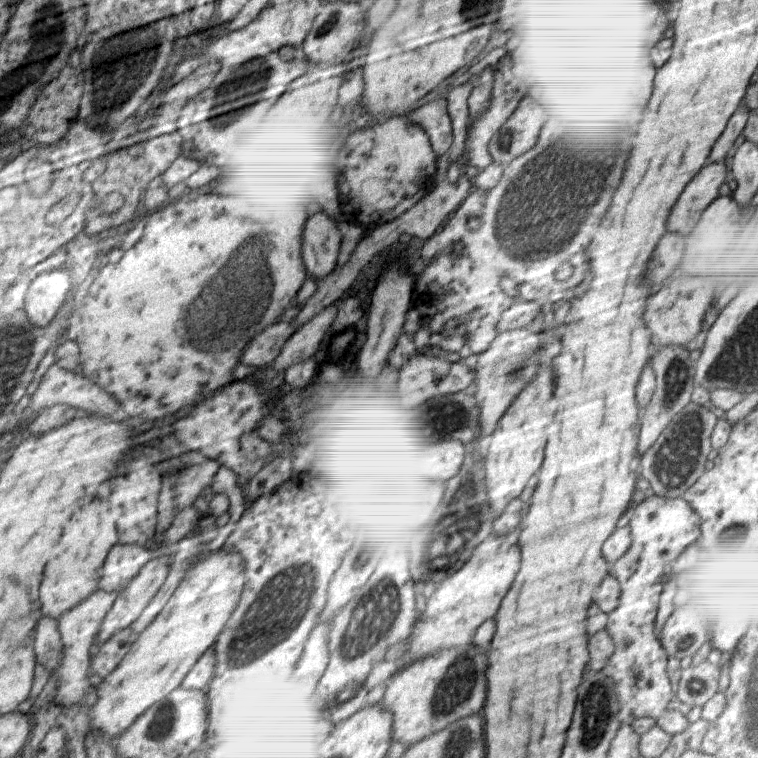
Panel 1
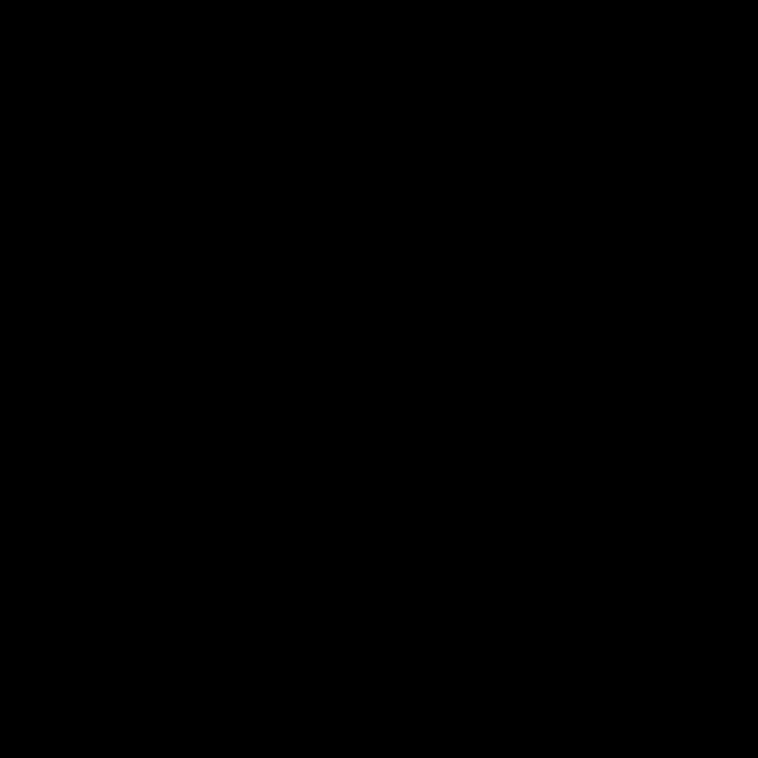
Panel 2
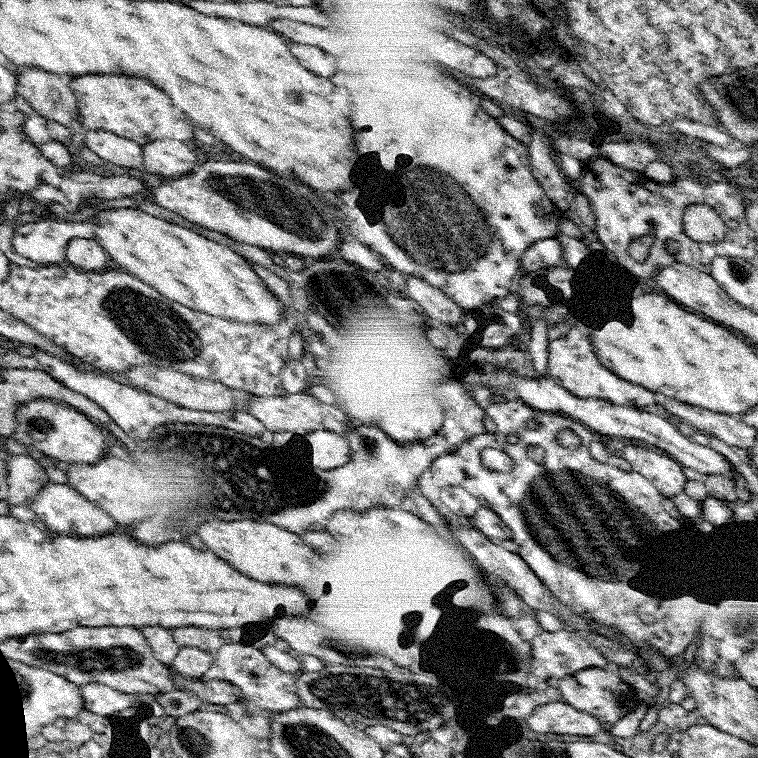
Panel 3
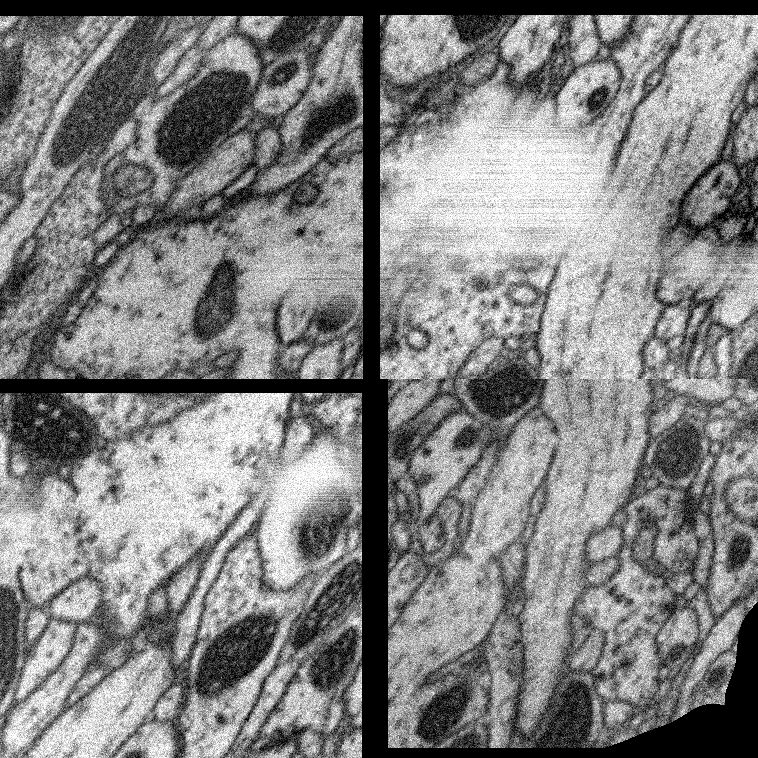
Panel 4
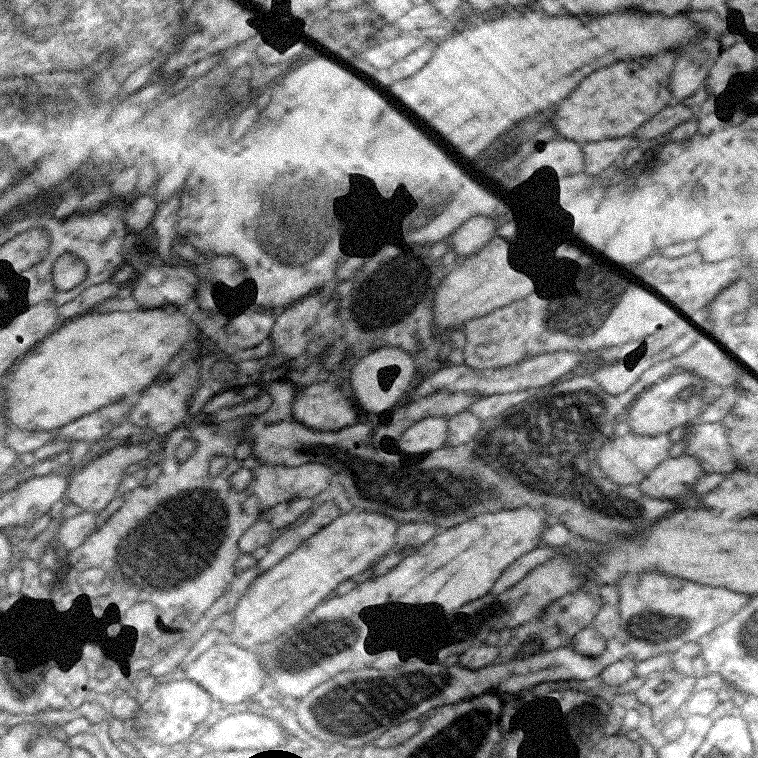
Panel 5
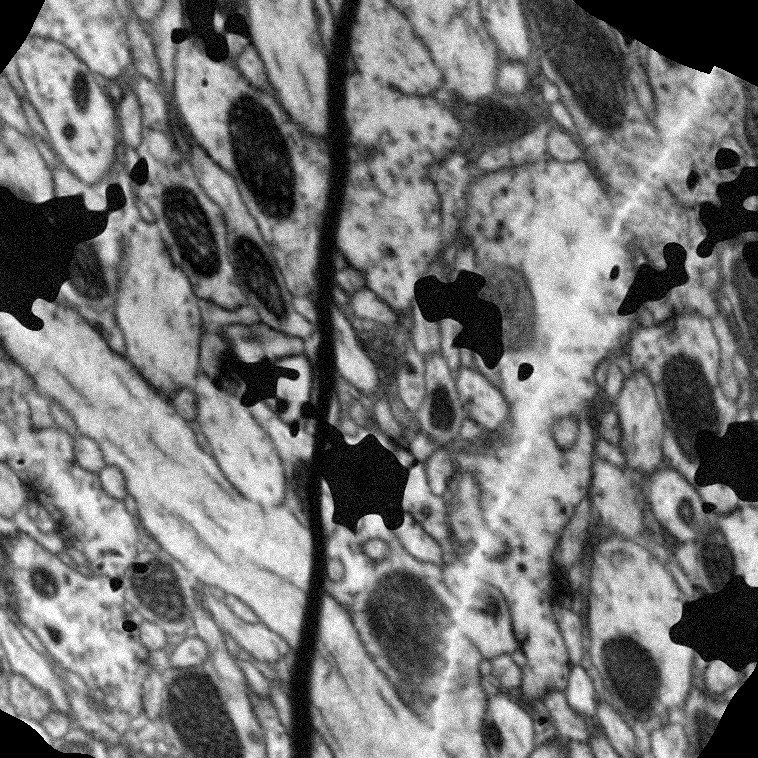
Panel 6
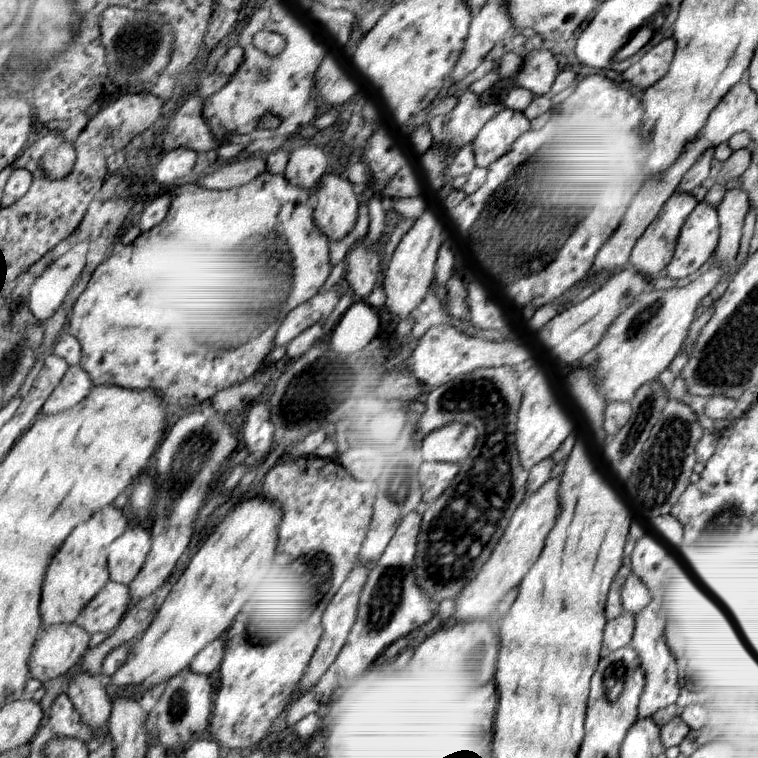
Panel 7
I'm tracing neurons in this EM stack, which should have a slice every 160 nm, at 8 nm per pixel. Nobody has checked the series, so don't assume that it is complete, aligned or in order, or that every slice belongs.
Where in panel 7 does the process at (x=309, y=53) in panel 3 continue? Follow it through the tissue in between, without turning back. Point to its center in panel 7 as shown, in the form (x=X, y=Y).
(x=77, y=384)

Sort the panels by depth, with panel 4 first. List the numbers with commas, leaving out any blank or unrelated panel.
4, 6, 1, 7, 3, 5

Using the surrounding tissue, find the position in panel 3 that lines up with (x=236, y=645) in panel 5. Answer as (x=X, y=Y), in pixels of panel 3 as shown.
(x=537, y=637)

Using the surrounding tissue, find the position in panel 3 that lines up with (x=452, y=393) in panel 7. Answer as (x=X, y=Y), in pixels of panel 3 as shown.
(x=361, y=439)

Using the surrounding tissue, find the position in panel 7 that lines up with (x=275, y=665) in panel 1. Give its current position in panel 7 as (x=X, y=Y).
(x=282, y=660)

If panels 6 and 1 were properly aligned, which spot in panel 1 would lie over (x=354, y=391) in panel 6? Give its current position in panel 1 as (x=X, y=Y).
(x=384, y=377)

